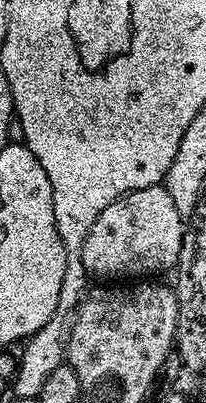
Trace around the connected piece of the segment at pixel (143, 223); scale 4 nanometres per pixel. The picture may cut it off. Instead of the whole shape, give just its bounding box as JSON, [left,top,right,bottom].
[83,185,183,281]

